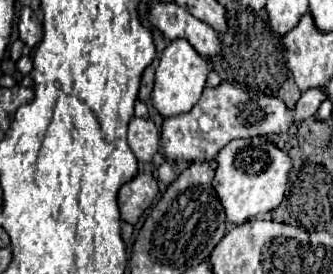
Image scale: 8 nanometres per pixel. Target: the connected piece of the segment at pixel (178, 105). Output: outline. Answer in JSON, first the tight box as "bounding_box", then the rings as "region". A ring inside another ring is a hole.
{"bounding_box":[151,39,209,117],"region":[[[177,39],[173,43],[167,45],[167,49],[161,55],[159,67],[155,71],[155,87],[151,93],[151,101],[153,107],[163,115],[163,117],[173,117],[179,113],[187,113],[191,111],[191,107],[195,107],[195,103],[199,101],[205,85],[207,85],[207,75],[209,75],[209,67],[207,67],[207,59],[203,59],[185,39]]]}

